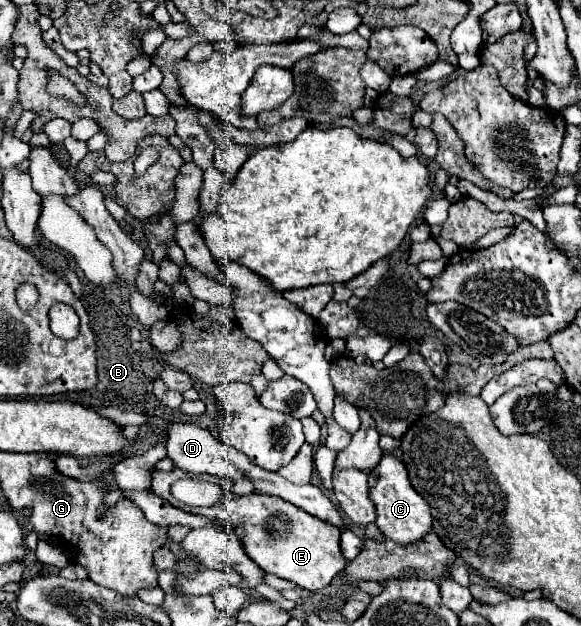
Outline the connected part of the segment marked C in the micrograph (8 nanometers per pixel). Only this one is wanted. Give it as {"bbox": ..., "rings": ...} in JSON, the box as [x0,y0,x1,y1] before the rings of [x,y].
{"bbox":[368,454,432,544],"rings":[[[384,454],[380,464],[368,474],[370,482],[370,500],[376,504],[378,528],[394,542],[398,544],[416,544],[426,538],[426,534],[432,530],[432,514],[430,504],[410,486],[406,468],[402,466],[402,460],[396,456]]]}

